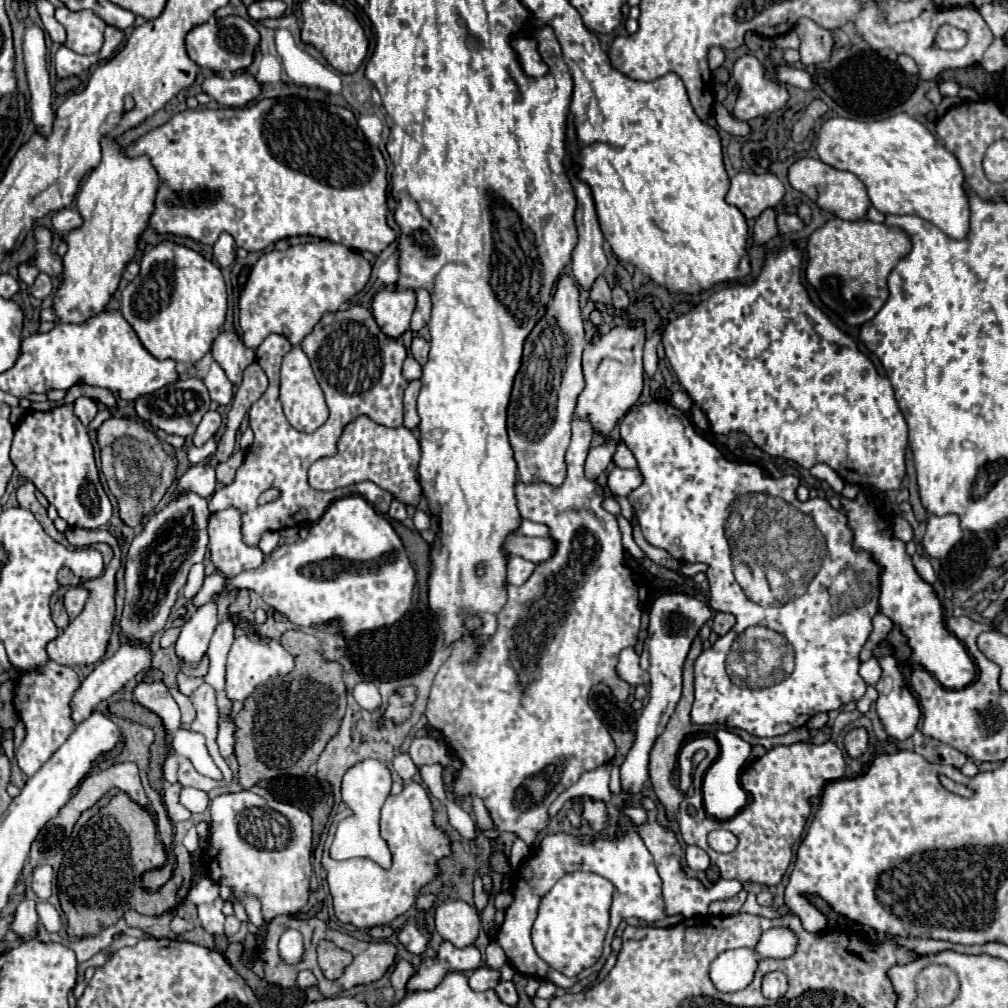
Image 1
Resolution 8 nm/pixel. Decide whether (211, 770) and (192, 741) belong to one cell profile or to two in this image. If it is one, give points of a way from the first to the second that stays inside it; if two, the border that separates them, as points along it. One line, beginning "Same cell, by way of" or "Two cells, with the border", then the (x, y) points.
Same cell, by way of (199, 756)

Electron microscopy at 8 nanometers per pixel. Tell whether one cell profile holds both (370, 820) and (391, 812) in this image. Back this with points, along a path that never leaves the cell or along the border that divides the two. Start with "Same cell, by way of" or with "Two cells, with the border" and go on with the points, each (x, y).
Two cells, with the border (392, 855), (387, 842), (380, 834), (381, 809), (386, 798), (391, 793)

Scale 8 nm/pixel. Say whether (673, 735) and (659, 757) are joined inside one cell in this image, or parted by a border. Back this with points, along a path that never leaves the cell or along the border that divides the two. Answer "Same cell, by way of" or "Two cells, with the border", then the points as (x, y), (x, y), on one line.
Same cell, by way of (668, 747)

